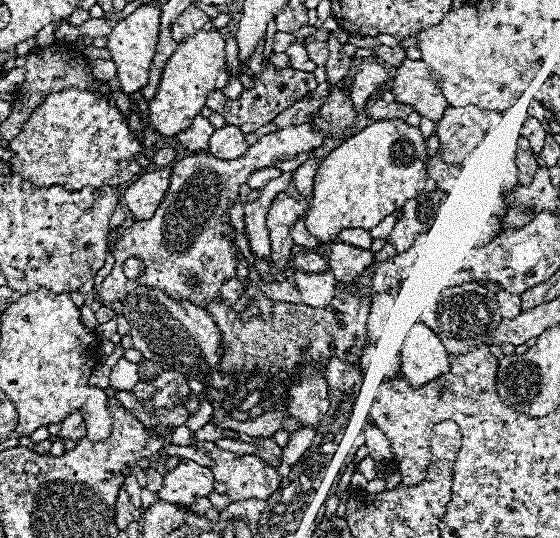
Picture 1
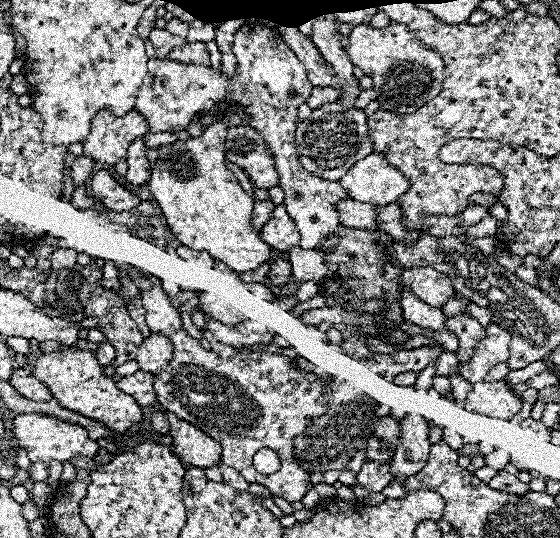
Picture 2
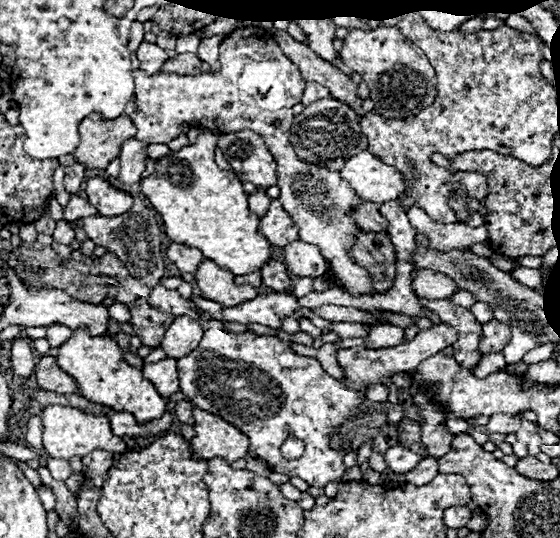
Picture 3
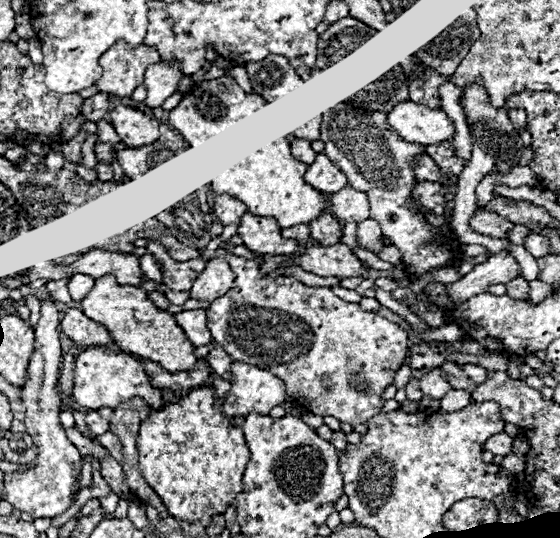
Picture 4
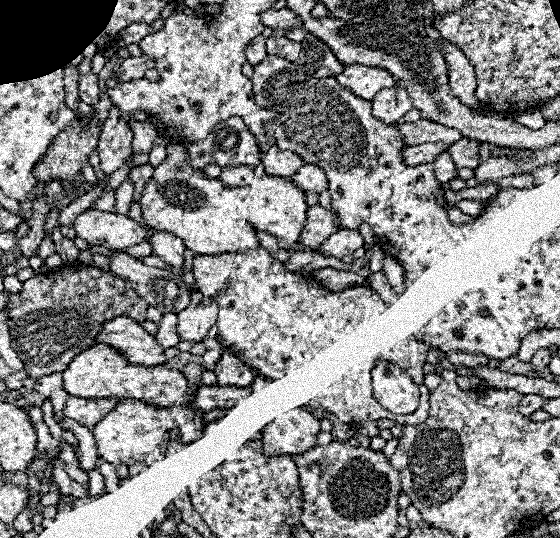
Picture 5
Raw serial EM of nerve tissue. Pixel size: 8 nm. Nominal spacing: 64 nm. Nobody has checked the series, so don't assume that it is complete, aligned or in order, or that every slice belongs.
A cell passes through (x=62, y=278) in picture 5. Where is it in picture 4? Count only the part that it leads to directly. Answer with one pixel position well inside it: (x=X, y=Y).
(x=56, y=196)

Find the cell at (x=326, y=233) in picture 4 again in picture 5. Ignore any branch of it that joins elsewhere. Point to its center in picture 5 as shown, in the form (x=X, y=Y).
(x=321, y=225)

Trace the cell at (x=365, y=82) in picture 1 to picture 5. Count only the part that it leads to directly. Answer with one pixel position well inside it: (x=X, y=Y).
(x=112, y=230)

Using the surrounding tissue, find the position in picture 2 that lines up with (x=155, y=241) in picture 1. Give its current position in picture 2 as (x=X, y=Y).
(x=242, y=437)

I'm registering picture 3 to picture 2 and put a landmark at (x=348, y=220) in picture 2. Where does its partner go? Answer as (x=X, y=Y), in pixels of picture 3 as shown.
(x=342, y=215)

